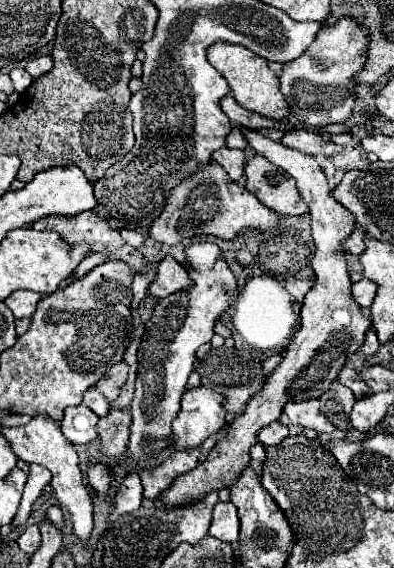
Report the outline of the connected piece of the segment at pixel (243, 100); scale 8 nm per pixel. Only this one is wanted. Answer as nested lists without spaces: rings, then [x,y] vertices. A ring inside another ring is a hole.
[[[214,43],[210,49],[208,49],[208,61],[224,75],[224,79],[228,81],[230,89],[232,89],[232,95],[234,99],[244,107],[244,109],[250,109],[254,113],[260,113],[262,117],[270,117],[274,121],[282,121],[290,109],[288,109],[288,103],[284,101],[282,93],[280,93],[280,81],[278,77],[270,71],[268,67],[268,61],[258,57],[256,53],[252,53],[250,49],[246,47],[240,47],[240,45],[230,45],[230,43]]]

